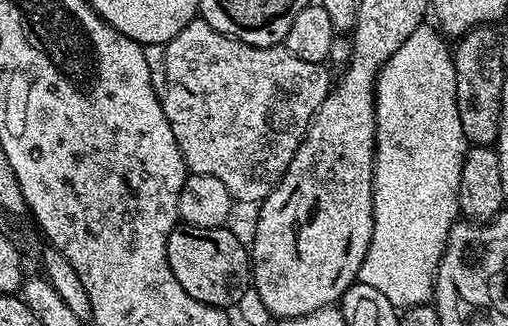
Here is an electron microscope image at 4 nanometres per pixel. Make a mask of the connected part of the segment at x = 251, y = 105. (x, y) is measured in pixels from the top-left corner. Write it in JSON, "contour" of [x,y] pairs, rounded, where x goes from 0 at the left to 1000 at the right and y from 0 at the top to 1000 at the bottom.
{"contour":[[[396,49],[368,74],[354,98],[346,98],[339,126],[325,132],[325,147],[323,221],[331,233],[331,258],[327,279],[315,298],[327,365],[339,393],[339,417],[346,417],[346,442],[366,497],[368,525],[378,534],[425,540],[425,552],[435,552],[441,561],[441,577],[449,577],[453,598],[470,623],[500,620],[500,626],[514,626],[547,574],[547,558],[559,540],[559,528],[567,528],[567,503],[575,503],[575,491],[583,479],[583,466],[630,331],[630,319],[638,319],[638,307],[652,282],[654,239],[650,252],[650,227],[640,215],[644,206],[630,190],[608,190],[606,184],[591,184],[587,172],[575,172],[575,160],[567,160],[561,138],[504,147],[480,135],[469,117],[453,117],[447,104],[425,98]]]}

